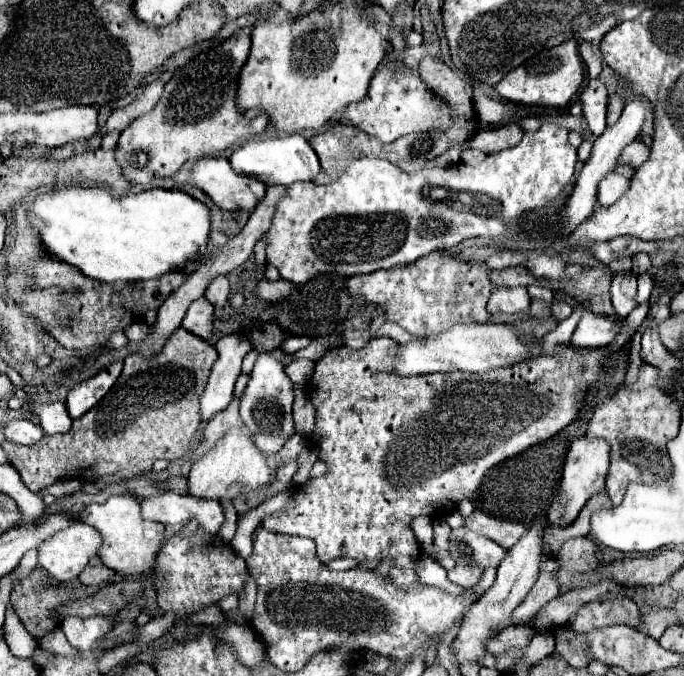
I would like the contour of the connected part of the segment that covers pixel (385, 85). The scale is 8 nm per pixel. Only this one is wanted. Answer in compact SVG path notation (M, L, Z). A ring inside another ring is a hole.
M383 68L373 76L367 88L367 96L361 102L353 102L345 108L343 114L337 116L343 124L355 124L369 136L379 138L381 142L393 142L399 136L411 132L431 132L431 130L447 130L453 124L449 104L439 98L419 74L401 74L401 70Z

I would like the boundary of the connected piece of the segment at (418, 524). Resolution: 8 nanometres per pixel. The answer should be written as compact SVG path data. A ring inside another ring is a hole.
M427 516L413 518L413 522L411 522L411 528L417 536L417 542L421 544L423 554L429 554L429 546L433 546L433 526L431 524L433 524L433 520Z

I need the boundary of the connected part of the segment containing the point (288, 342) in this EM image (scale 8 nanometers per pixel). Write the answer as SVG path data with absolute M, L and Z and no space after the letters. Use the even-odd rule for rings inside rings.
M289 336L289 338L285 338L285 340L283 340L281 348L283 348L285 352L293 354L293 352L297 352L297 350L301 350L301 348L305 348L305 346L309 346L309 342L311 342L311 338L303 338L303 336Z

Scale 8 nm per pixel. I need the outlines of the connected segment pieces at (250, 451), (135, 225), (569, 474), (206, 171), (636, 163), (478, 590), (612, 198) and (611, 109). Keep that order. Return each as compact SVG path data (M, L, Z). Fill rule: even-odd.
M229 430L213 450L209 450L203 458L193 462L187 484L191 496L207 500L233 500L241 494L269 486L275 480L275 474L277 474L275 454L261 452L253 444L251 436L243 434L241 430Z
M63 186L51 192L41 192L29 202L29 222L39 230L41 242L51 256L79 268L85 276L101 282L137 282L159 278L167 272L181 270L207 250L211 232L209 208L181 190L153 188L133 196L115 198L105 188Z
M581 436L581 438L575 438L571 442L571 448L569 448L567 458L565 458L563 480L561 480L561 490L567 496L561 526L569 526L577 518L577 514L581 512L581 508L585 506L585 502L593 494L597 494L597 492L601 492L605 488L607 470L609 470L609 444L603 438Z
M201 158L193 166L191 184L211 196L225 210L253 212L265 198L265 184L257 178L237 174L227 158Z
M635 140L635 142L625 146L625 150L621 152L619 162L621 164L629 164L633 168L639 168L649 158L649 152L651 152L651 148L643 140Z
M488 568L484 571L479 582L471 589L477 598L480 598L493 585L496 573L496 568Z
M611 172L605 176L605 180L599 182L599 194L597 200L601 206L611 206L615 204L627 190L629 190L629 180L619 176L617 172Z
M611 94L609 96L609 104L607 104L607 126L613 126L619 120L619 116L623 112L623 106L625 106L625 102L623 102L621 96L617 96L617 94Z

